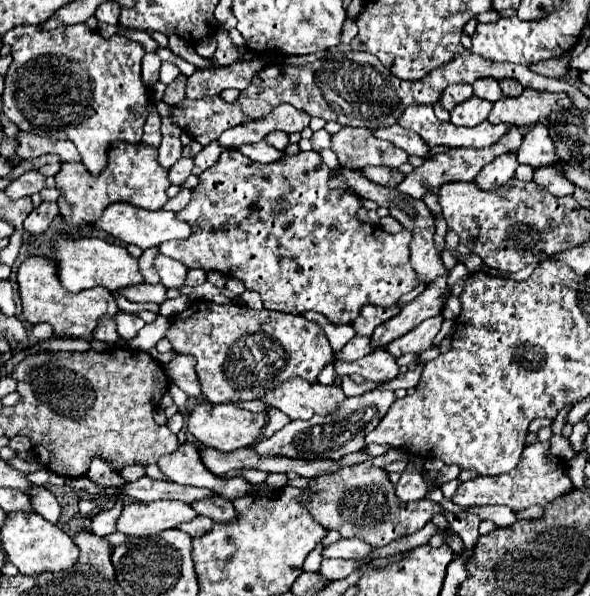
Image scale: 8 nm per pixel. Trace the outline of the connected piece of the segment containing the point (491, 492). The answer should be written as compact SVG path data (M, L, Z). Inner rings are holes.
M536 441L532 445L524 447L522 461L516 465L514 471L496 475L496 477L476 477L472 481L466 481L458 487L454 493L452 501L460 507L472 507L472 505L506 505L512 511L522 511L530 505L548 505L560 495L570 493L574 489L570 477L566 475L566 461L558 459L556 455L550 453L550 443L548 441Z

